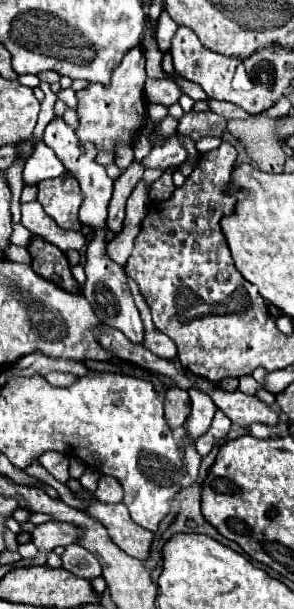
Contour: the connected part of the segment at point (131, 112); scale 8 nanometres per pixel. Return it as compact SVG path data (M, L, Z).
M136 46L122 58L118 68L112 74L110 86L106 84L90 84L88 88L76 92L78 96L78 128L76 136L80 138L82 144L92 142L98 152L112 152L116 156L116 142L124 142L128 146L134 144L134 140L140 138L146 126L148 118L148 100L144 96L144 80L146 80L146 70L144 70L144 54L142 48Z

